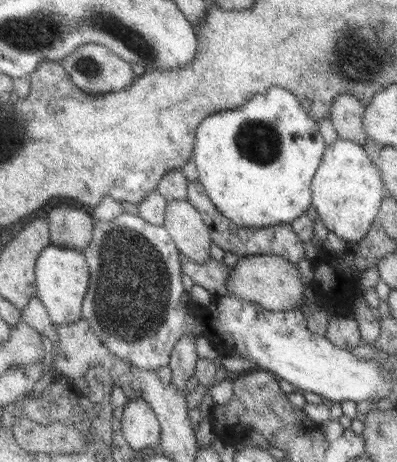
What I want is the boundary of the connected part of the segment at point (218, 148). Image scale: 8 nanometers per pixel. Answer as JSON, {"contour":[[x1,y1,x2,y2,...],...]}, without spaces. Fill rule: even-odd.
{"contour":[[271,86,265,93,247,98,237,109,220,110,199,122,192,143,196,181,217,211,239,227,259,229,290,223,310,206,312,176,319,166,326,145,317,130,315,121,307,115,291,91]]}

